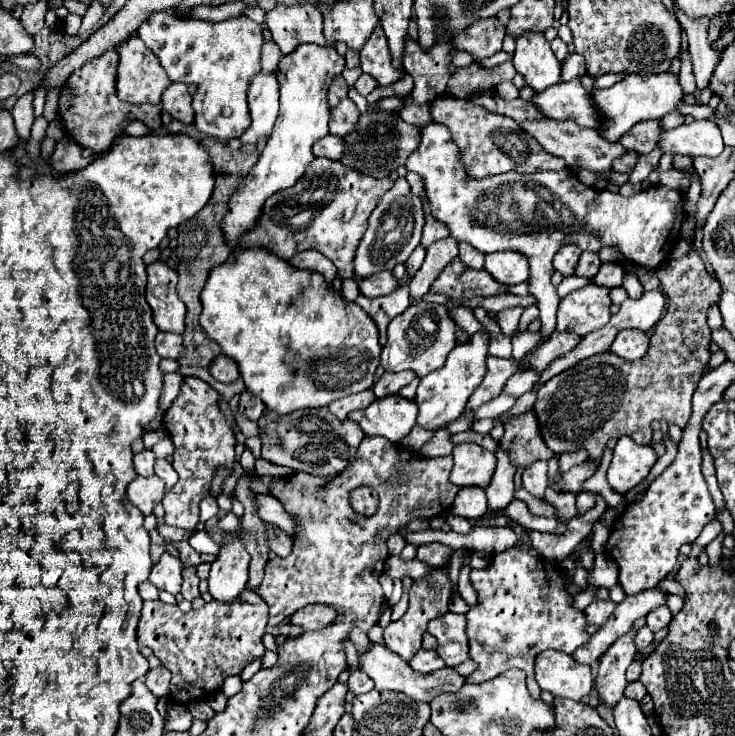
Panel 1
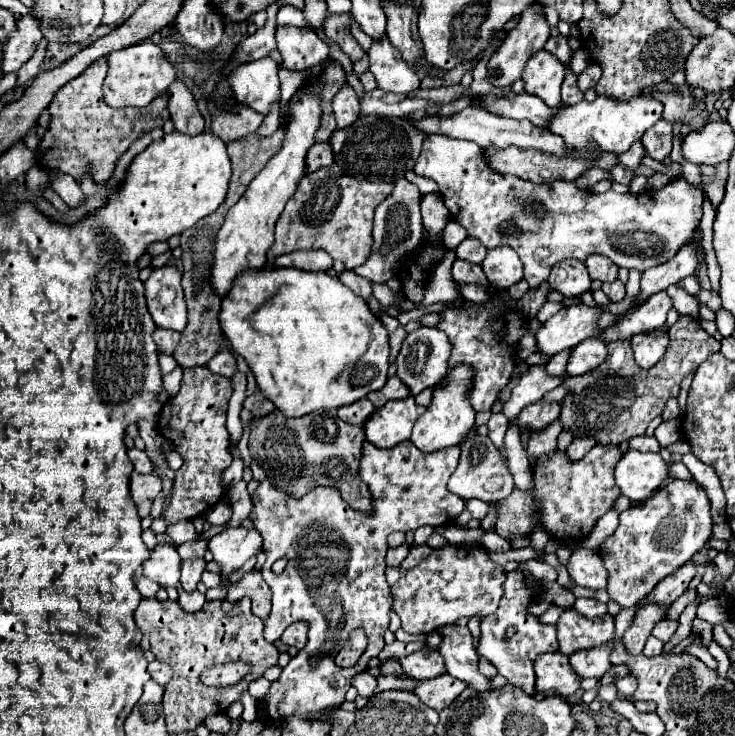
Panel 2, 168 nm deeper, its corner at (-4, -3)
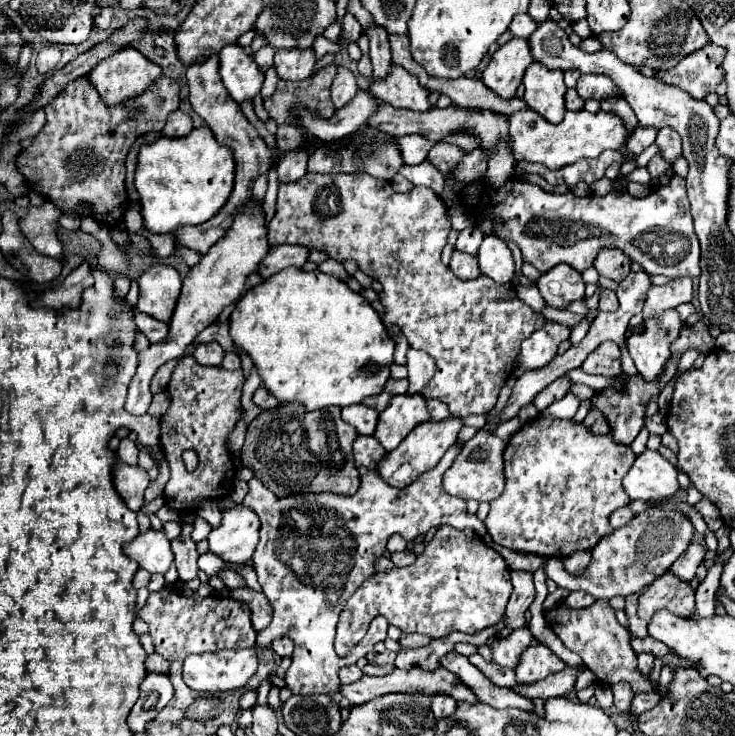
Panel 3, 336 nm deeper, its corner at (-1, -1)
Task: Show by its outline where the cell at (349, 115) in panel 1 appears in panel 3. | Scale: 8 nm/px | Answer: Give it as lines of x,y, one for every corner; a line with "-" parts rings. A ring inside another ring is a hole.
339,67
337,69
337,77
333,79
333,85
331,85
331,97
333,97
333,103
337,109
345,107
357,93
357,83
355,83
355,77
353,73
347,69
347,67

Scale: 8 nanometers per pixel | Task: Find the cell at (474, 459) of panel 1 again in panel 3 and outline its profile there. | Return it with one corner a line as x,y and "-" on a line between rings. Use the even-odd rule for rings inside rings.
487,429
477,431
477,435
463,443
461,453
453,461
453,465
443,475
443,487
449,495
461,497
461,499
475,499
475,501
493,501
503,493
505,477
503,477
503,449
505,443
491,435

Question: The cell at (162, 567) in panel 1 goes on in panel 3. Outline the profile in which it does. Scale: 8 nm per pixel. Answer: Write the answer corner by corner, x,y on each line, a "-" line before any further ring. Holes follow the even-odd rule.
149,529
147,533
139,533
129,545
125,545
125,555
135,559
139,567
149,573
165,573
173,563
173,551
169,539
163,531

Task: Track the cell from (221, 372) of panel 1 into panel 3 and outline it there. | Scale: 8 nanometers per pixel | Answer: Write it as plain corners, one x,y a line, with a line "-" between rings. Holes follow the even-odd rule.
211,341
211,343
201,343
195,351
193,351
193,357
199,365
211,365
211,367
217,367
221,365
223,361
223,349
217,341

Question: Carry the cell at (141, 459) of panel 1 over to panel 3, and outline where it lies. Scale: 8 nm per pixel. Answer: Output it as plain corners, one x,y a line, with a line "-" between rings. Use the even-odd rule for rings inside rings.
129,437
121,439
121,443
119,443
119,451
117,451
117,457
119,457
121,461
129,463
129,465
137,465
137,455
139,455
137,445
135,445

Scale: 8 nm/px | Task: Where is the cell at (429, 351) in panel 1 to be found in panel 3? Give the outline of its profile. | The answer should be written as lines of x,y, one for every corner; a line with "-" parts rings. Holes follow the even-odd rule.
409,349
407,353
407,369
409,369
409,395
421,393
421,389
431,381
433,373
435,373
435,361
433,357
429,357
425,351
417,351
417,349

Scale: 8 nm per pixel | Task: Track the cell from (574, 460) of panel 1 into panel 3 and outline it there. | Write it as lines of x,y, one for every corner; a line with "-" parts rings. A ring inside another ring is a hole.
591,409
591,411
589,411
589,415
585,417
585,425
587,425
593,433
601,433
601,435
611,433
609,423
605,421
605,417
603,417
603,413
601,413
599,409

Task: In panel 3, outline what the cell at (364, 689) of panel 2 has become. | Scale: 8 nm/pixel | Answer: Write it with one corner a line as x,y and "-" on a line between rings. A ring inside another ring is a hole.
351,665
351,667
341,667
339,677
341,677
341,683
353,683
353,681
361,679
363,673
361,673
361,669
357,665

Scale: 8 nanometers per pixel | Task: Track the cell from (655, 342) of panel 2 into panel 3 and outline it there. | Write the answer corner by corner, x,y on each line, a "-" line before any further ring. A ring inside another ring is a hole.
675,309
661,313
661,317
645,317
643,331
633,333
627,339
629,355
645,381
655,381
667,359
671,357
671,345
681,333
681,317

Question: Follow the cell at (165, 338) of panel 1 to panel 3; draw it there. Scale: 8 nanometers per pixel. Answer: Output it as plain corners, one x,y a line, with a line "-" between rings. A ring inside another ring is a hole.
137,311
135,321
137,321
137,329
139,329
151,343
159,343
161,339
165,339
165,335
167,335
167,331
169,331
167,323
161,323
161,321
157,321
157,319
153,319
153,317
145,315
145,313
139,313
139,311

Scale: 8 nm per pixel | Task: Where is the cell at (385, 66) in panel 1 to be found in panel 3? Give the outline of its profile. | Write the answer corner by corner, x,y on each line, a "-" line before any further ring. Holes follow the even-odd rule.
393,65
389,77
373,83
369,91
377,99
389,103
395,109
411,109
411,111
433,109
433,105
429,103
429,89
421,87
417,77
409,75
399,65

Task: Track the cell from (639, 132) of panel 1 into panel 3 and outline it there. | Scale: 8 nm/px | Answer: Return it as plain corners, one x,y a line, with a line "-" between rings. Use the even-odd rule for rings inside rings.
669,127
659,129
657,145
659,145
659,151
663,153
663,157
667,161
675,161
681,155
681,137
677,131
673,131

